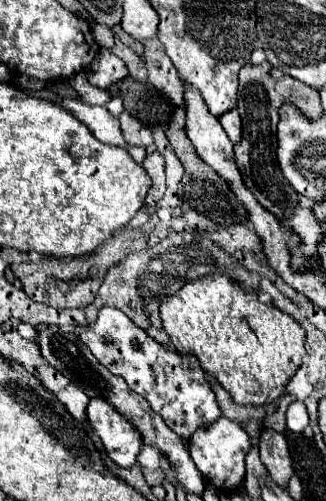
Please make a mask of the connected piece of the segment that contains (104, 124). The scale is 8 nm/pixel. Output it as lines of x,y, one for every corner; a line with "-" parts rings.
66,98
66,100
62,100
62,106
68,108
80,122
84,122
90,128
90,132
104,144
128,148
122,132
120,132
118,118
112,116
104,106
88,106
88,104
80,102
78,98

